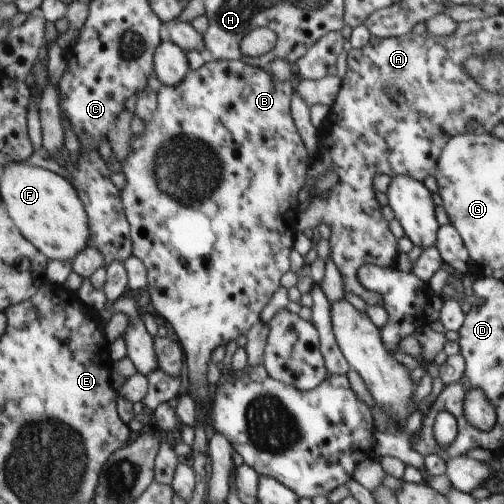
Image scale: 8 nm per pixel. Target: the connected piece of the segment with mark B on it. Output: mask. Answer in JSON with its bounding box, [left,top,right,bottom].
[121,60,309,430]

